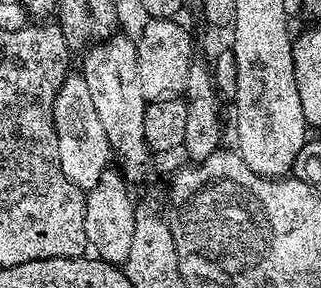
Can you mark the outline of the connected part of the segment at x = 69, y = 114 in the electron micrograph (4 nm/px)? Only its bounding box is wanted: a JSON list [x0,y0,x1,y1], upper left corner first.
[52,76,110,191]

